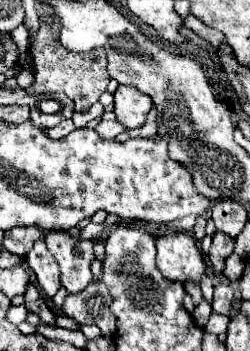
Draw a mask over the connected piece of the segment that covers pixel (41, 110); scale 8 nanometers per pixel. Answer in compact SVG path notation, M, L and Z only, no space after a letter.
M18 88L18 104L30 106L30 120L36 128L52 128L60 124L66 118L72 118L74 114L74 102L64 96L64 94L54 94L54 96L38 96L38 94L28 94L26 90Z

